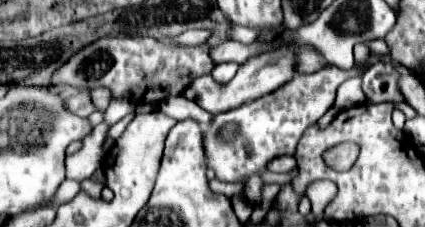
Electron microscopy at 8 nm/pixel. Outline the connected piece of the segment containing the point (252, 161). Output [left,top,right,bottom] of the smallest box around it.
[203,54,391,204]

